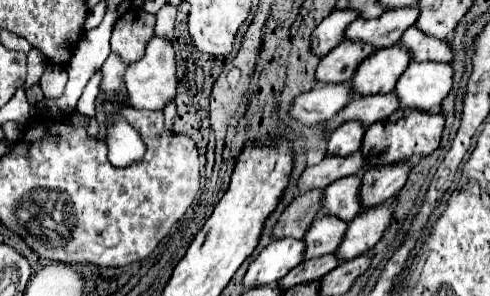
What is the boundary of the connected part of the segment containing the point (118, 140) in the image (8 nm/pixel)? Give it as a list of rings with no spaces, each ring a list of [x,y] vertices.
[[[117,118],[113,126],[107,130],[107,146],[109,162],[113,162],[113,166],[117,168],[125,168],[141,160],[145,154],[145,144],[139,132],[127,122],[121,122],[121,118]]]

